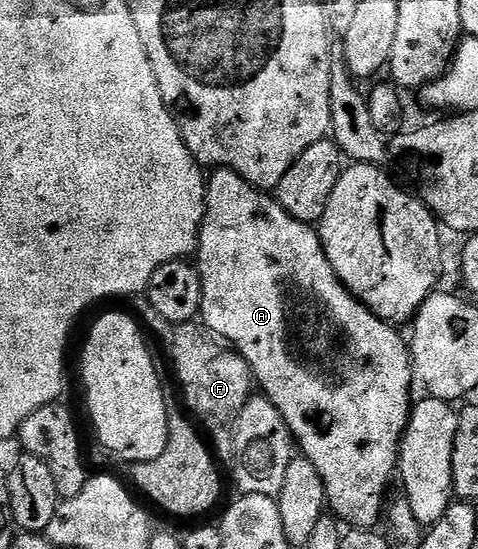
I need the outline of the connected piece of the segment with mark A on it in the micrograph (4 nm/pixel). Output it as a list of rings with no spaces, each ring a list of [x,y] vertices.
[[[230,168],[216,169],[208,177],[205,190],[205,221],[201,223],[201,239],[195,253],[195,260],[199,265],[203,286],[200,319],[214,334],[223,337],[236,351],[241,353],[241,357],[249,364],[249,369],[253,372],[260,391],[268,396],[271,403],[279,410],[279,414],[283,414],[300,455],[306,456],[315,466],[315,470],[319,470],[319,478],[323,478],[325,498],[332,515],[338,521],[346,520],[353,528],[372,529],[376,525],[373,523],[376,520],[378,523],[382,519],[383,502],[381,504],[381,499],[385,496],[385,487],[388,486],[389,479],[392,476],[394,479],[398,471],[398,448],[410,415],[409,391],[412,390],[413,384],[415,385],[415,373],[411,348],[406,337],[404,340],[397,333],[400,331],[394,325],[388,320],[380,320],[367,305],[362,304],[357,297],[348,292],[335,274],[331,262],[327,262],[327,254],[321,245],[320,235],[310,225],[287,214],[287,210],[283,210],[283,206],[268,191],[253,188]]]

